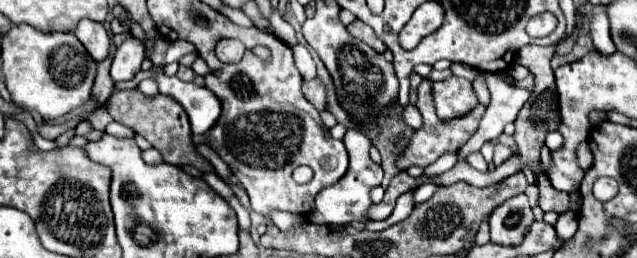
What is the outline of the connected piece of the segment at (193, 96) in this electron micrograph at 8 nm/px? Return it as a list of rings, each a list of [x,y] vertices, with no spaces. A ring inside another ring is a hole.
[[[162,71],[156,75],[156,81],[164,95],[172,97],[184,107],[194,135],[204,135],[214,127],[222,107],[212,91],[196,83],[184,83],[178,77],[166,77]]]

